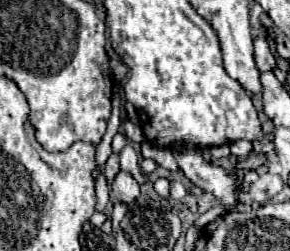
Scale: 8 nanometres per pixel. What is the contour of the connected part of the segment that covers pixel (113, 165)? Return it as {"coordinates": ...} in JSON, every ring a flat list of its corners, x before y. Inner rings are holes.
{"coordinates":[[111,154,109,160,107,160,107,164,105,164,105,180,107,180,107,184,113,182,113,178,117,176,117,172,119,172,119,156]]}

